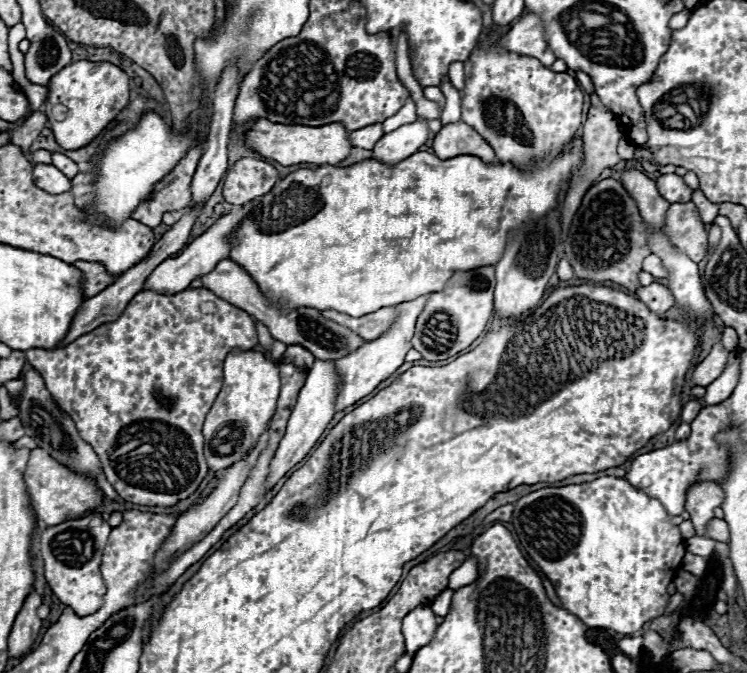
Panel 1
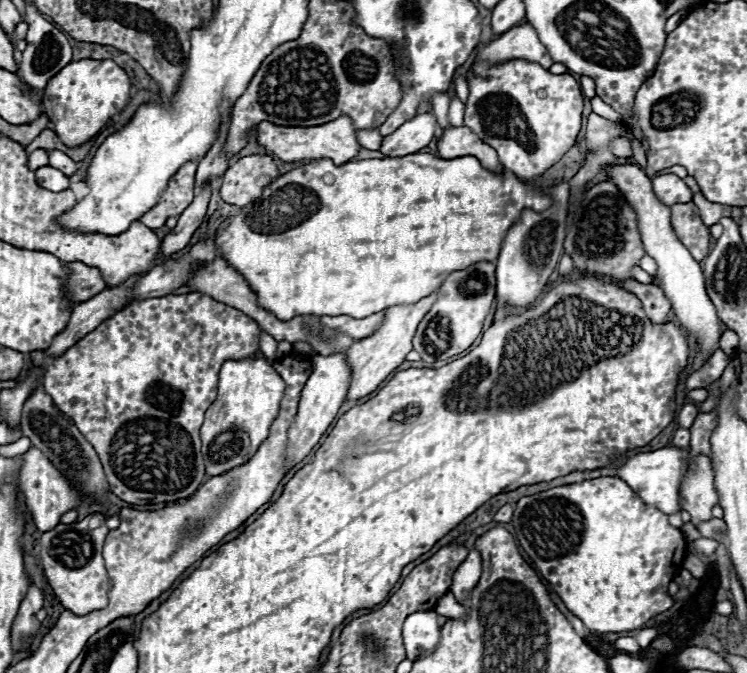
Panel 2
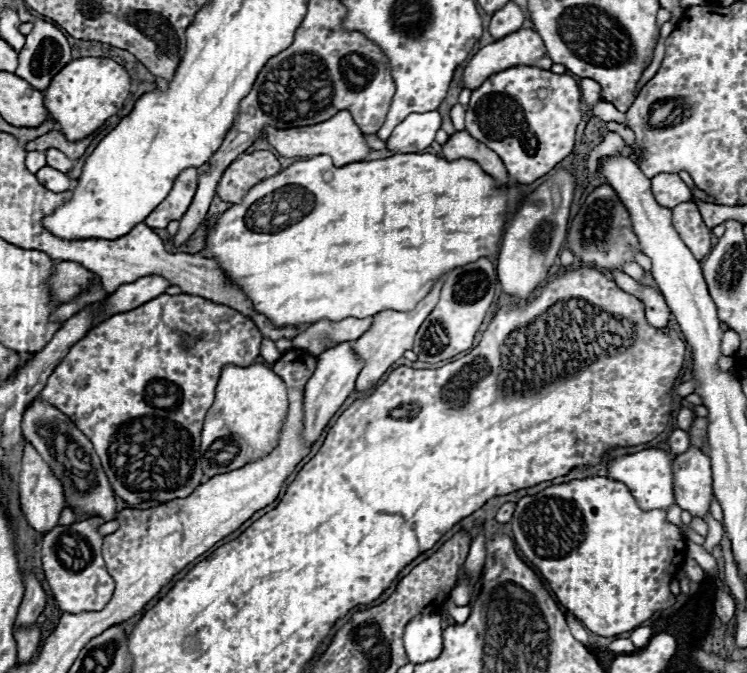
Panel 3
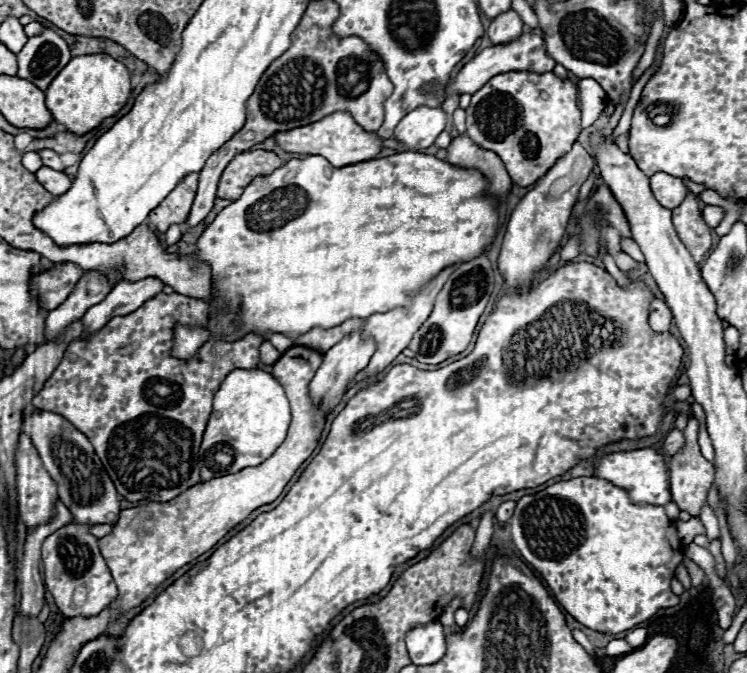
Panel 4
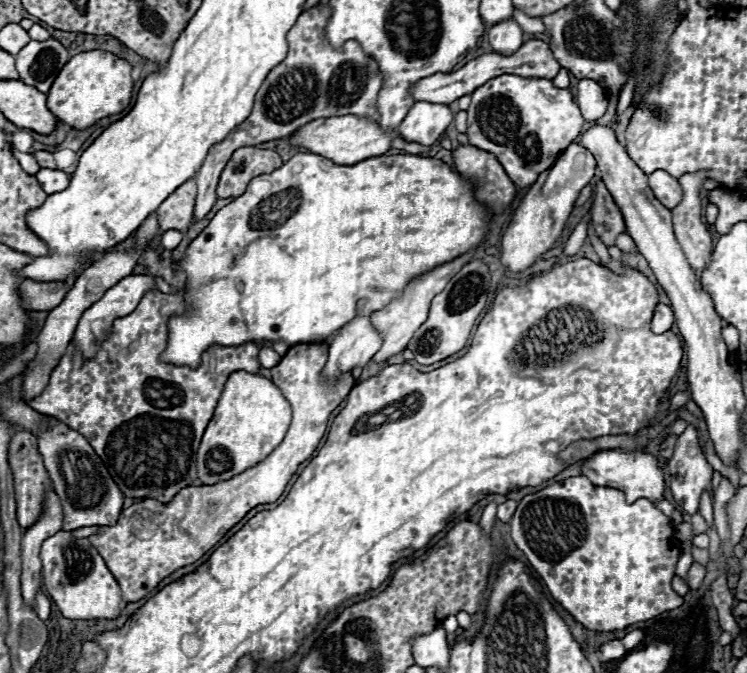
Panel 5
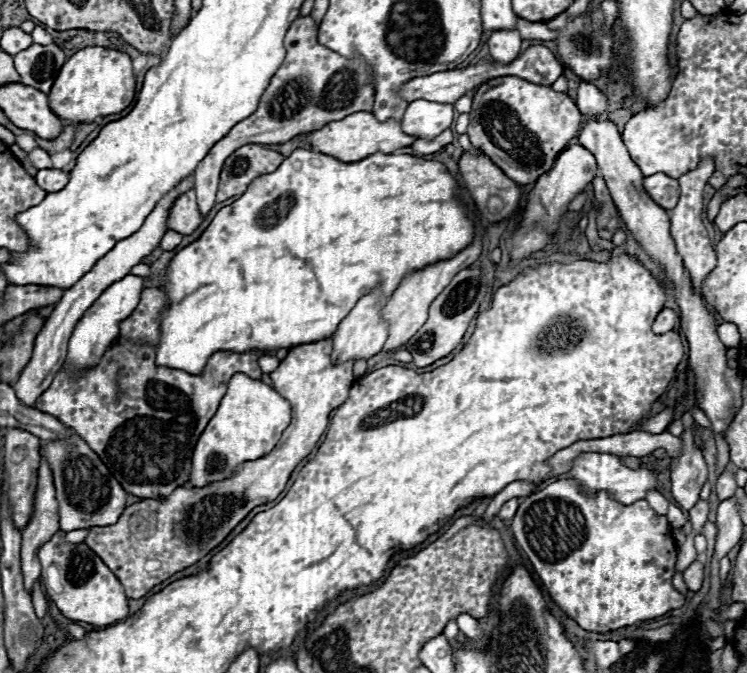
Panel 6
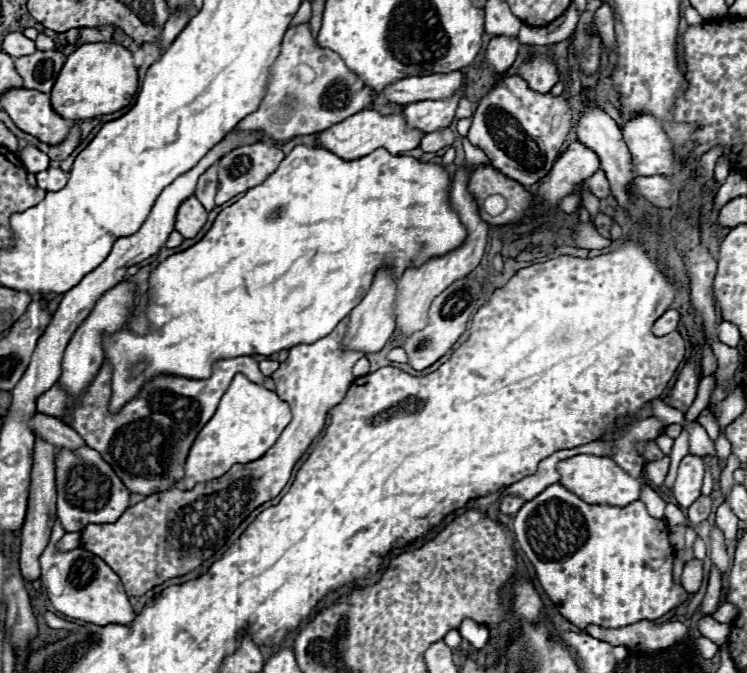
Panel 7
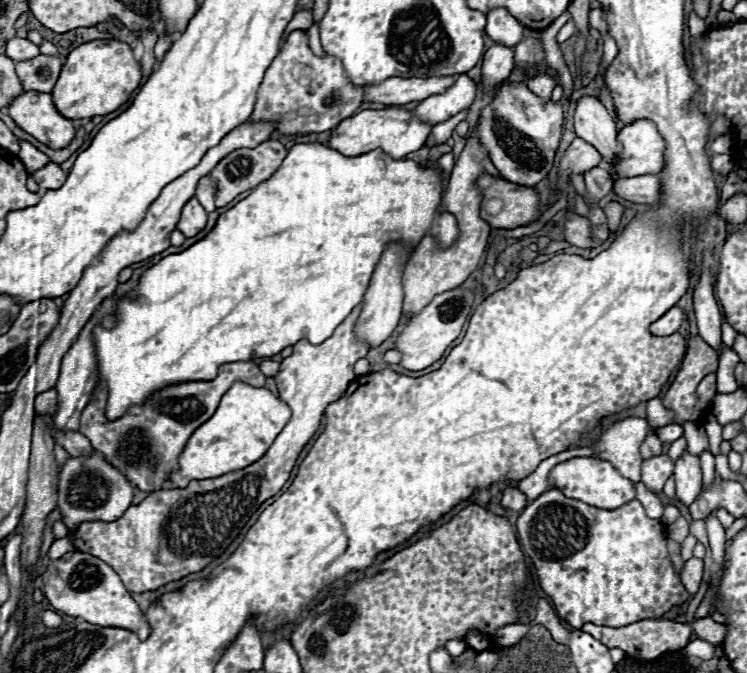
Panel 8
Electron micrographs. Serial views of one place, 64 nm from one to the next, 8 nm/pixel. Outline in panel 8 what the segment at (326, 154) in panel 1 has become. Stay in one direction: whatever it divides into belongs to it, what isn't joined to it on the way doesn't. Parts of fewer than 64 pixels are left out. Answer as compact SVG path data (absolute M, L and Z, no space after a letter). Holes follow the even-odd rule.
M384 108L384 110L362 110L360 114L354 114L346 120L342 120L334 130L332 136L326 140L326 144L344 156L360 156L362 152L370 152L374 148L382 148L392 158L404 158L410 152L416 152L424 146L430 124L422 124L410 116L410 110L404 108Z

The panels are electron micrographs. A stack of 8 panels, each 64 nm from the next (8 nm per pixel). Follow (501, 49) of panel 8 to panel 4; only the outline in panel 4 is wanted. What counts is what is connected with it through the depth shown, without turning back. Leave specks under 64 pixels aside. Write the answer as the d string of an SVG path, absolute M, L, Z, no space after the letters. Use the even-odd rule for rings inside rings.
M510 8L508 12L502 12L492 20L492 24L488 28L488 36L490 36L492 44L506 44L510 40L516 40L522 34L522 26L524 26L524 22Z

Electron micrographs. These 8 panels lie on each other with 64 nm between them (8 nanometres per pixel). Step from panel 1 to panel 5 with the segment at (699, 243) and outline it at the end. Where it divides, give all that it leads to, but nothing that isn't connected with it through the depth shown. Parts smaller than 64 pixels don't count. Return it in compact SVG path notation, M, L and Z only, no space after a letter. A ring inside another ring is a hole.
M704 172L682 176L680 184L684 190L684 198L672 210L672 214L676 214L674 216L676 238L682 250L686 252L690 266L696 272L702 272L702 268L710 264L710 252L712 252L712 236L702 220L702 206L700 206L702 182L704 182Z

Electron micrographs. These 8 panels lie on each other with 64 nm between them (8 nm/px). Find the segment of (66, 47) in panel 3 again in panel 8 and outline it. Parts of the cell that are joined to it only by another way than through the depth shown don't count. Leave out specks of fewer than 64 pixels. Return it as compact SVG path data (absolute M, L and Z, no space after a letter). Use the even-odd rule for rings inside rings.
M38 54L32 60L16 62L16 72L18 72L26 92L34 90L34 92L50 94L58 80L60 68L62 68L62 58L46 56L46 54Z

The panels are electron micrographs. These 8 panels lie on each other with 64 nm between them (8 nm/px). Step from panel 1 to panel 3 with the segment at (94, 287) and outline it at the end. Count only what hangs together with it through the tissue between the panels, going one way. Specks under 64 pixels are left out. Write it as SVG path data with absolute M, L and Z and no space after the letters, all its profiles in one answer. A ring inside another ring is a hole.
M58 262L56 274L50 280L50 288L54 292L56 304L64 304L74 300L80 294L88 292L88 286L96 284L98 276L76 262Z

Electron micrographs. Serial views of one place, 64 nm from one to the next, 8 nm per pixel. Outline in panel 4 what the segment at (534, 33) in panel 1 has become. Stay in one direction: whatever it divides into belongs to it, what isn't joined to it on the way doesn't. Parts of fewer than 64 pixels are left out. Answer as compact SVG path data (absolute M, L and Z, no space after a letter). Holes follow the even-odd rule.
M522 34L522 36L518 36L516 40L512 40L512 42L508 42L508 44L498 44L498 46L484 48L478 56L474 56L468 64L464 64L464 68L456 74L456 78L446 86L446 94L444 94L444 98L446 98L448 94L452 94L452 92L458 92L458 94L462 94L462 92L470 92L470 94L474 94L478 88L482 88L482 84L486 84L486 80L490 80L490 76L496 76L496 74L502 74L502 72L512 72L512 70L552 72L554 66L556 66L556 62L546 54L546 46L544 46L542 36L538 36L538 34Z

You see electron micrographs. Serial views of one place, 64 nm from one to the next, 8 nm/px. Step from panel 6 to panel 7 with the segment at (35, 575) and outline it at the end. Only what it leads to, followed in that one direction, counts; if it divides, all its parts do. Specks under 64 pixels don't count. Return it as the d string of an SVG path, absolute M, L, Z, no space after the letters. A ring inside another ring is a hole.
M36 438L34 448L34 468L32 468L32 484L30 484L30 500L28 500L28 514L22 526L22 550L20 550L20 570L22 576L32 582L40 578L40 564L38 556L42 554L42 548L46 548L52 526L56 522L56 486L54 486L54 446L48 444L42 438Z

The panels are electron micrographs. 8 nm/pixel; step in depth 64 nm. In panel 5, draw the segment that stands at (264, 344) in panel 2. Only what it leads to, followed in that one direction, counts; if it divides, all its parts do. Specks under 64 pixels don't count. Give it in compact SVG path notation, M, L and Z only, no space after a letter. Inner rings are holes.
M270 346L260 348L260 364L264 368L274 368L274 364L278 364L278 360L280 360L280 356Z

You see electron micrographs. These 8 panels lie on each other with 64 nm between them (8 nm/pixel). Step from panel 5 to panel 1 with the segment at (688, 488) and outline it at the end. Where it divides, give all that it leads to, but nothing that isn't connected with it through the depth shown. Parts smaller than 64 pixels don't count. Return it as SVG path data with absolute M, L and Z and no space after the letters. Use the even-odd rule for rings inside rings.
M714 482L694 484L688 490L686 512L690 514L696 536L706 536L706 526L714 518L714 508L722 506L722 502L724 502L724 490Z

